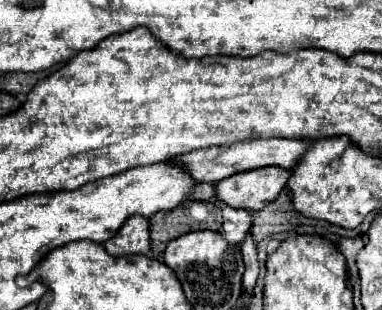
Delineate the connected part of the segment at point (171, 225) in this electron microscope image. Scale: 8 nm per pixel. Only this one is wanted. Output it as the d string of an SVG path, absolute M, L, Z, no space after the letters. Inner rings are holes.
M190 201L170 213L156 213L150 217L152 253L160 255L168 241L188 231L218 231L222 227L222 211L213 202Z

